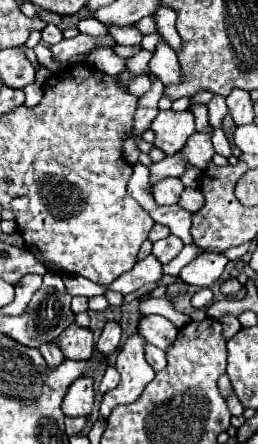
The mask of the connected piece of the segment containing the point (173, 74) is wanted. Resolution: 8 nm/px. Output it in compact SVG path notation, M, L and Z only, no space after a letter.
M161 42L153 54L153 58L149 60L149 72L153 72L155 76L159 76L159 80L165 82L179 82L181 76L181 66L177 62L177 54L173 52L173 48L167 42Z

